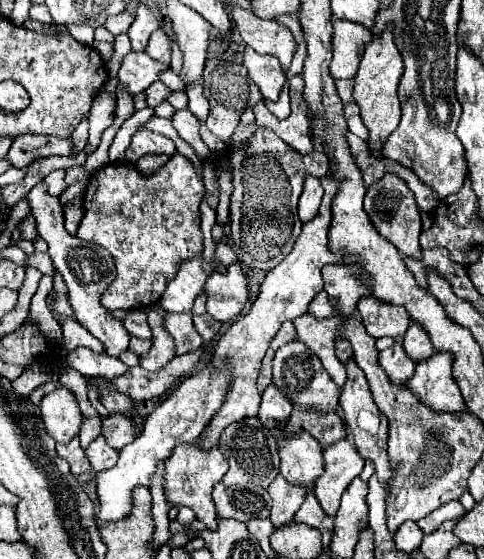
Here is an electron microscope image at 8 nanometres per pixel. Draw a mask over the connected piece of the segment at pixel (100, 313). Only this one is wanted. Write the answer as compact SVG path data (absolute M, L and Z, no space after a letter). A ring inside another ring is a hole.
M44 178L34 186L34 190L30 190L30 194L26 198L32 208L32 216L36 218L38 232L48 244L48 254L52 256L54 266L62 274L64 284L68 288L68 304L74 312L74 320L80 322L92 336L96 336L104 344L106 354L110 354L110 356L120 354L122 350L128 348L130 336L126 334L126 328L122 326L122 322L116 320L114 314L100 304L104 290L108 288L108 284L114 280L114 274L116 274L112 256L106 250L102 250L102 246L98 246L98 244L90 246L88 242L66 232L64 218L62 218L62 206L60 206L58 198L52 198L50 194L46 194Z

